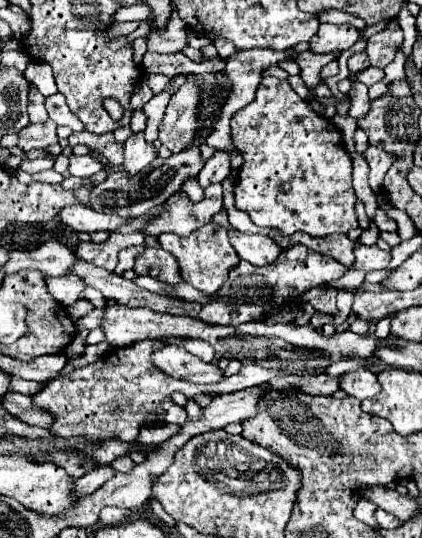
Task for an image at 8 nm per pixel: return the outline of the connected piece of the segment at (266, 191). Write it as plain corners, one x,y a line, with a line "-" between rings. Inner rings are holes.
264,76
256,90
256,98
232,116
230,126
232,140
244,158
244,164
238,170
238,180
234,184
236,208
246,212
254,224
270,228
268,224
278,220
276,230
282,236
292,236
294,232
326,236
358,228
358,218
354,212
356,196
352,188
352,160
344,148
342,134
332,120
314,114
308,102
304,102
286,80

